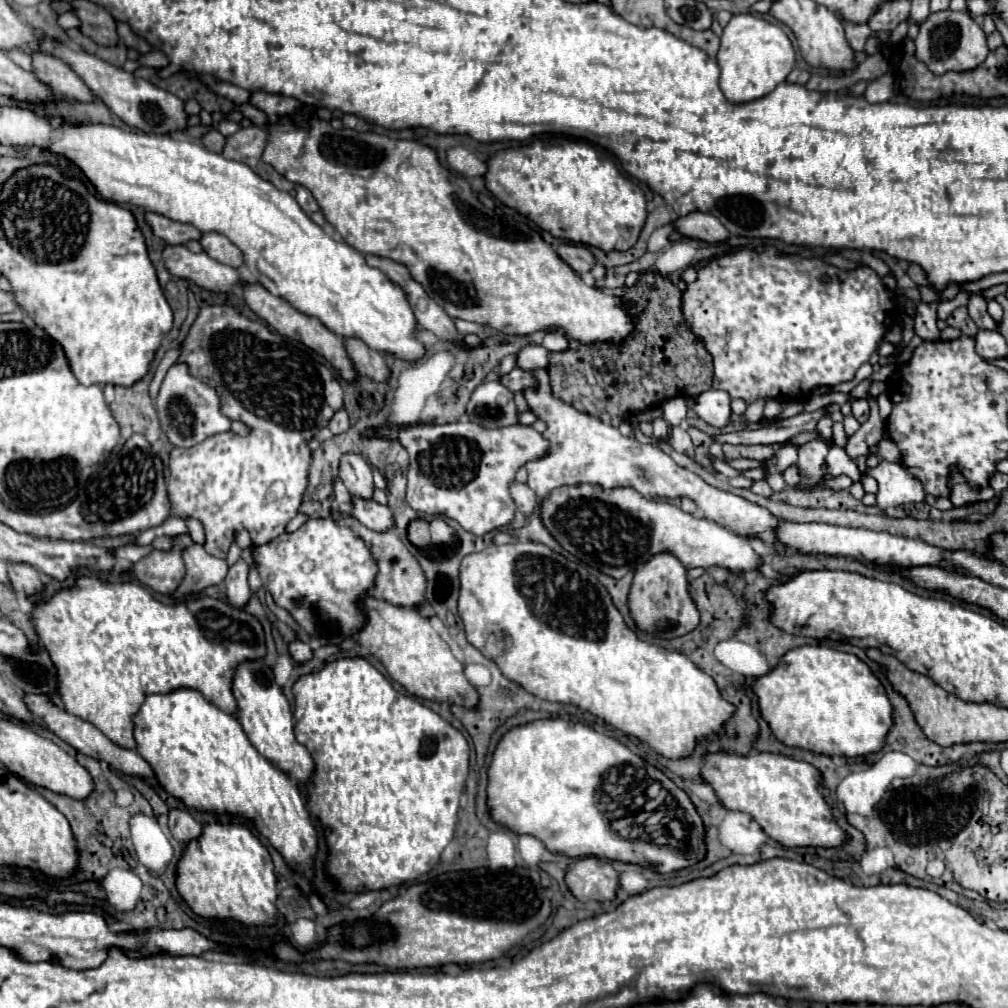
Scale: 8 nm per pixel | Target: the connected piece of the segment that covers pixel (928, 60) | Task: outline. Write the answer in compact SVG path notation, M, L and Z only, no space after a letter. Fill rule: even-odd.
M938 11L932 13L922 25L920 25L920 33L914 41L916 45L916 59L926 63L926 67L940 75L940 73L948 73L948 71L972 71L978 65L984 63L988 51L986 45L986 35L980 29L980 25L976 25L976 21L972 19L970 13L958 13L958 11Z

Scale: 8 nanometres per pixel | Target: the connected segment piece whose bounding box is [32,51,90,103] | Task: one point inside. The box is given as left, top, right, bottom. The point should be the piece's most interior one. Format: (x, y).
(51, 70)

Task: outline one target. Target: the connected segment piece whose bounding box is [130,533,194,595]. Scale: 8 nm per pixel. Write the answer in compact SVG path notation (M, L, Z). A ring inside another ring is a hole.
M188 533L176 535L170 551L154 549L150 555L142 557L138 563L132 563L130 573L134 573L134 577L142 585L148 585L152 591L168 595L176 591L182 577L186 575L182 553L190 545L194 545L194 541L190 539Z

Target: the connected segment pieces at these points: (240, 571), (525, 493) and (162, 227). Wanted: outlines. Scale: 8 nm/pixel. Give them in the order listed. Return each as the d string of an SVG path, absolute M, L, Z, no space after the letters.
M238 559L226 575L226 597L234 609L242 609L250 601L252 593L248 587L248 571L248 563L244 559Z
M514 483L510 487L510 493L512 493L512 499L518 505L518 511L522 511L526 519L530 519L532 513L534 513L534 509L538 507L536 493L532 493L532 489L528 485L524 485L524 483Z
M148 213L146 221L150 223L154 235L164 239L170 245L184 245L184 243L188 243L192 239L202 237L202 231L196 229L194 225L184 225L184 223L172 221L172 219L164 217L164 215L158 215L158 213Z

